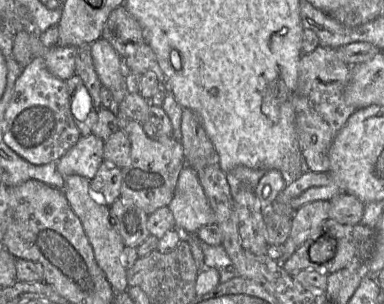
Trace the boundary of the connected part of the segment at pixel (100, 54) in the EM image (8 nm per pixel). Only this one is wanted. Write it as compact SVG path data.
M103 38L91 44L91 53L98 78L102 86L111 92L116 106L128 94L123 59L111 44Z

